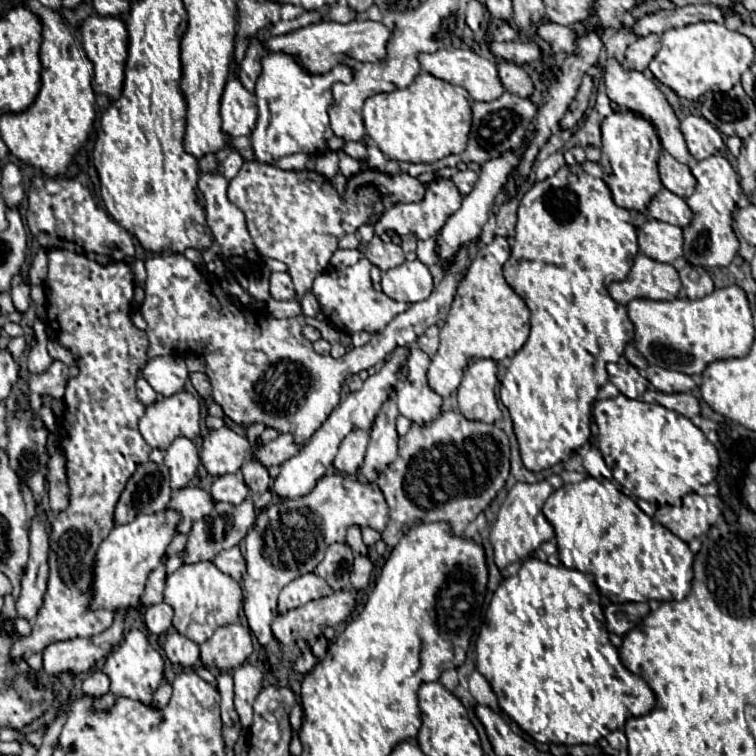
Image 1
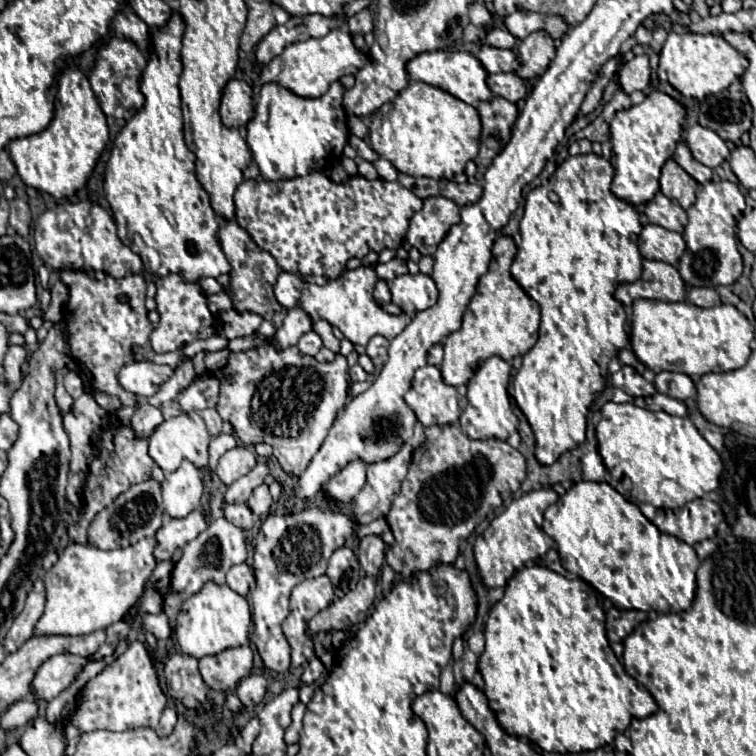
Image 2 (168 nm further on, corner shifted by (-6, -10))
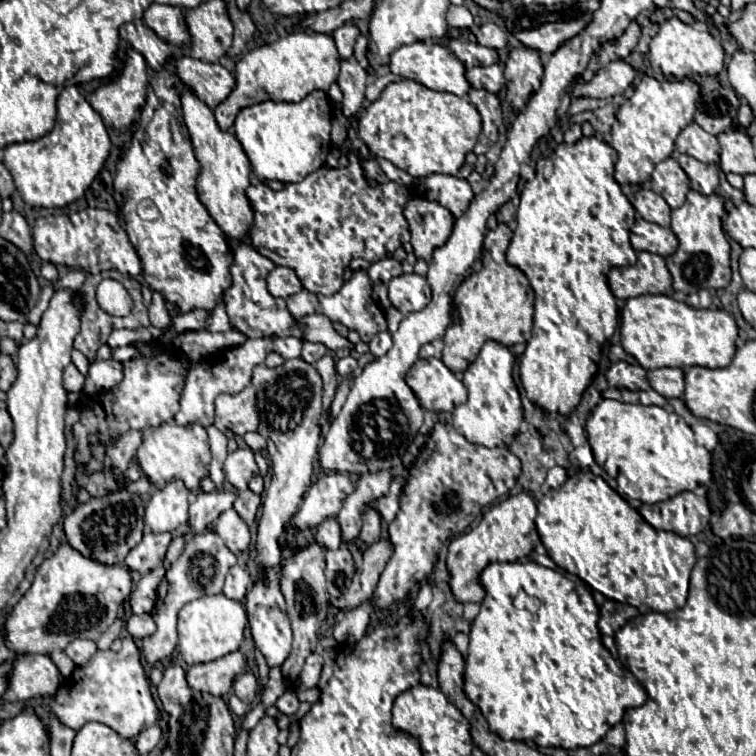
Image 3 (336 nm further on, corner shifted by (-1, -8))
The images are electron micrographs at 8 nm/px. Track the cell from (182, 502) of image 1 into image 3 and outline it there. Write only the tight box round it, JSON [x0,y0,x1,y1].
[125,528,175,574]

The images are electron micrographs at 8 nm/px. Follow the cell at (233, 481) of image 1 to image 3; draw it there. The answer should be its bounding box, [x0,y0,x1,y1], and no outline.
[215,508,251,554]

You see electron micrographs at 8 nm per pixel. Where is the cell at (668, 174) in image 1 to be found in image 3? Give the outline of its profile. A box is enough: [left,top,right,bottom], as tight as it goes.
[651,158,689,208]

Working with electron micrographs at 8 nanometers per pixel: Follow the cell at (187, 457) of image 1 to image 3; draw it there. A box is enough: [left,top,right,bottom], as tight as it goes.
[145,482,189,534]

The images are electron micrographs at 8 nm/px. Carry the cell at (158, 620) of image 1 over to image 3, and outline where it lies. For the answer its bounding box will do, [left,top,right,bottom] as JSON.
[125,614,155,638]

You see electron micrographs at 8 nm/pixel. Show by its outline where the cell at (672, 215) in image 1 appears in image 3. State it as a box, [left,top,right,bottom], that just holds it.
[633,188,671,226]

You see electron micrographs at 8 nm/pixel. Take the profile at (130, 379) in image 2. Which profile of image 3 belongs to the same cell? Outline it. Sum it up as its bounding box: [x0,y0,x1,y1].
[83,360,123,394]

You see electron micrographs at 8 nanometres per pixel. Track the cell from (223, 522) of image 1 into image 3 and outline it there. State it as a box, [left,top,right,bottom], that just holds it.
[143,530,237,666]

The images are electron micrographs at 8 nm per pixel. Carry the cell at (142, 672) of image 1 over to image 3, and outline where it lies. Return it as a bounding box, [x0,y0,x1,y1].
[51,636,160,738]

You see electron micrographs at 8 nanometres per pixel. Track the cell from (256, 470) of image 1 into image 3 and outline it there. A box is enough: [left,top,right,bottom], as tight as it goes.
[233,490,261,526]

